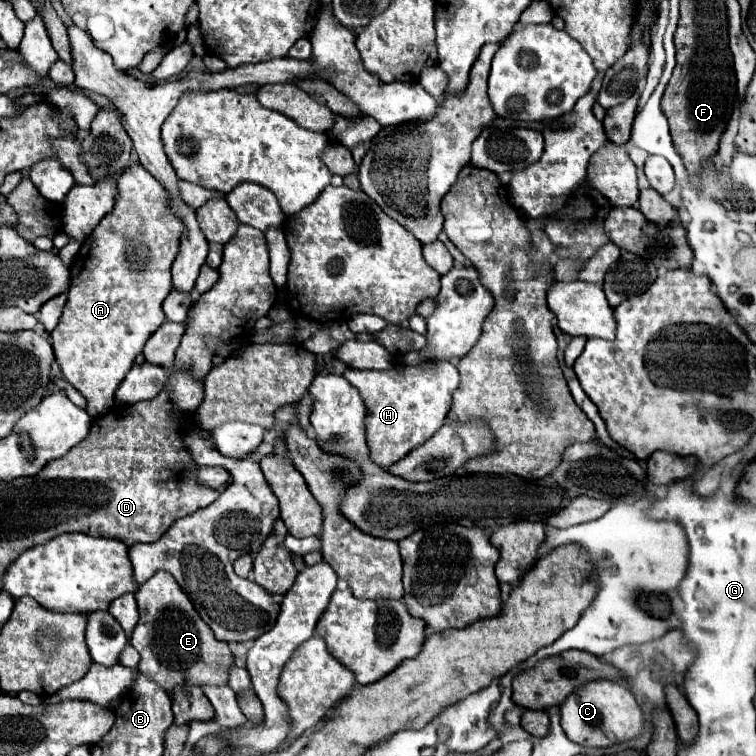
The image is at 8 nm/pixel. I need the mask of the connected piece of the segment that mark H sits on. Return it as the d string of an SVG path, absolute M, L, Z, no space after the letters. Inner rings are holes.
M427 361L419 367L391 367L387 371L347 369L343 377L359 389L365 401L365 431L371 459L385 469L439 431L451 409L451 395L459 385L459 371L449 361Z

